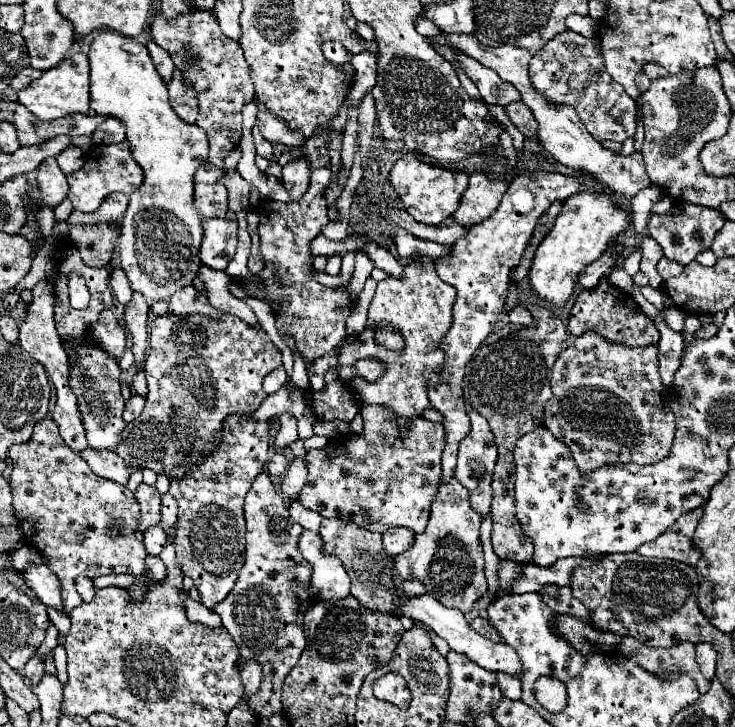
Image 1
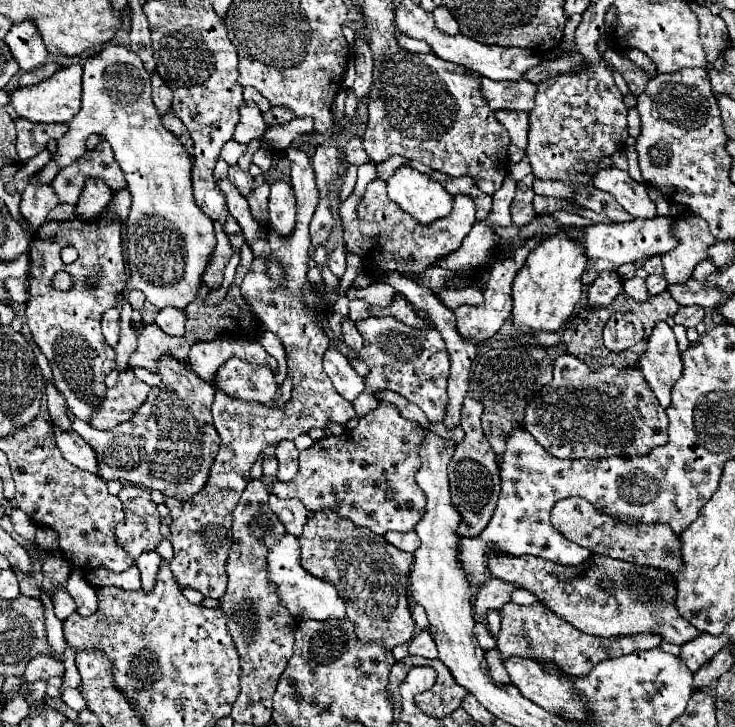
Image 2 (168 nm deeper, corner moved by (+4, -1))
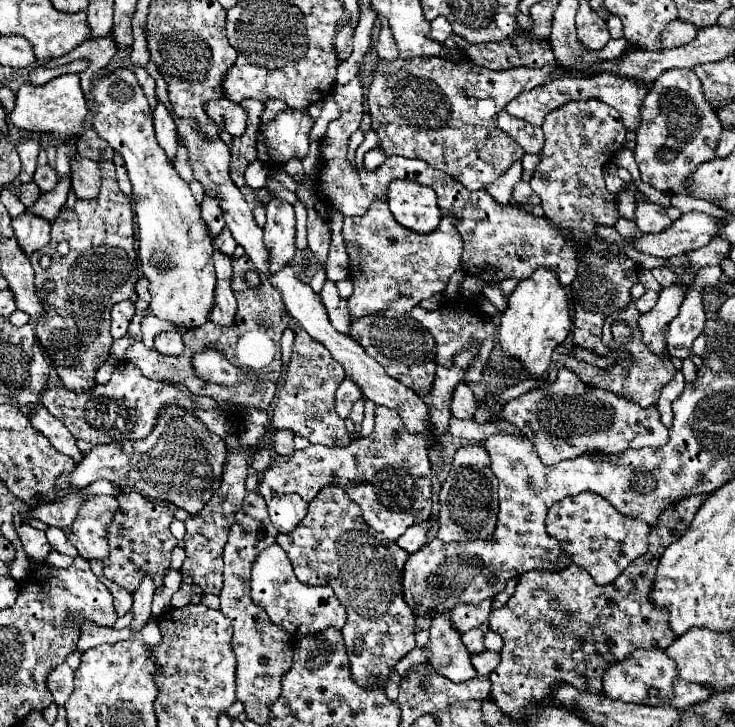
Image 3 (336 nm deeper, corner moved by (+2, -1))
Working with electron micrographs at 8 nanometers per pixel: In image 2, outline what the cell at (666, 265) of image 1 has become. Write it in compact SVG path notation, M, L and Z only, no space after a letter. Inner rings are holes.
M649 276L647 278L647 290L649 290L649 298L653 298L653 296L667 290L667 280L663 276Z

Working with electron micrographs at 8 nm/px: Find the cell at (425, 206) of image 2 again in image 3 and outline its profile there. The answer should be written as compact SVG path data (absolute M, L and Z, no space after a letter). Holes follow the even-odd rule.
M391 180L387 188L389 208L399 224L419 234L429 234L441 222L433 188L411 180Z

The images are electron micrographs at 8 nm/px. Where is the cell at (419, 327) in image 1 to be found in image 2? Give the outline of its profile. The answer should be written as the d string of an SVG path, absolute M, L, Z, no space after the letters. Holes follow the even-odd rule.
M397 296L393 300L393 304L389 308L377 308L377 306L371 306L371 314L373 316L395 316L397 320L413 326L413 328L427 328L429 324L425 324L425 320L421 320L419 316L415 316L411 304L403 298L403 296Z

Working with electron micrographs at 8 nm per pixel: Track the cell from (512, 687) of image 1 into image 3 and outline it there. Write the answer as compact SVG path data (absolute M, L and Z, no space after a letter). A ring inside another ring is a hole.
M489 650L471 656L473 668L475 668L479 674L483 674L483 676L489 676L489 674L499 666L499 660L501 660L501 654L499 654L499 652L489 652Z

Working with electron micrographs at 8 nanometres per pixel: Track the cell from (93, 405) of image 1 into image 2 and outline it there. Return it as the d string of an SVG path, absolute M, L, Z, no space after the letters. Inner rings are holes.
M109 208L95 220L47 220L33 234L29 260L29 302L25 322L33 340L47 356L55 386L65 396L69 410L87 422L89 412L93 412L101 402L101 396L105 396L105 376L115 364L115 352L101 334L101 316L107 308L117 304L117 298L123 294L129 280L121 244L121 220ZM63 246L77 248L79 258L75 264L65 266L61 262L59 252ZM57 272L71 274L73 286L67 292L51 288L51 276Z

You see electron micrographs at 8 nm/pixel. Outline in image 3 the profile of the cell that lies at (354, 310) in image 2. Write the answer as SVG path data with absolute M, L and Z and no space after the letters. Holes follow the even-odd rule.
M375 200L363 216L347 216L343 220L343 238L349 254L351 282L355 286L347 298L353 318L371 316L387 308L409 312L421 300L445 290L463 254L463 240L459 240L455 216L443 216L433 232L419 234L403 228L393 218L387 200Z

